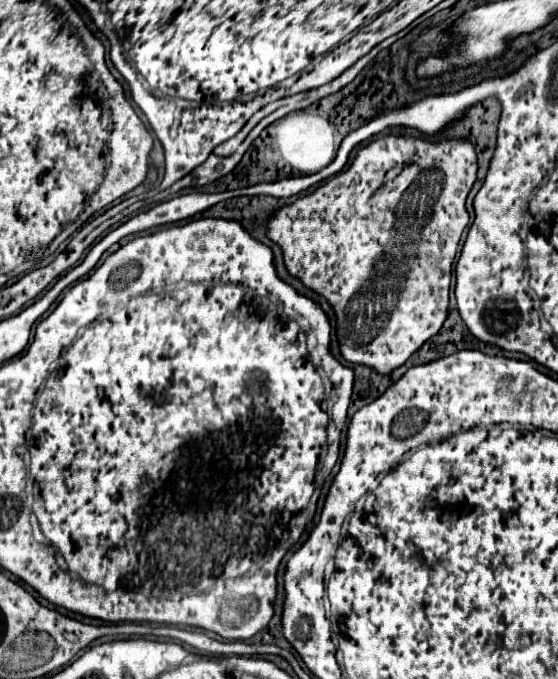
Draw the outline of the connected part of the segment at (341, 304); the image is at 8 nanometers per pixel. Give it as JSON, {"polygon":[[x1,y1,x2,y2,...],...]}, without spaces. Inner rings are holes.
{"polygon":[[386,135,370,141,366,147,362,147,352,165,328,179,324,185,320,185,314,193,300,197,292,205,284,205,280,211,274,211,266,223,268,239,278,243,282,247,284,265,290,275,298,277,304,287,312,289,314,293,322,295,330,307,336,313,336,337,340,345,340,353,348,363,366,365,374,369,380,375,390,375,394,369,406,363,406,359,416,353,430,337,434,337,446,317,448,317,448,293,450,293,450,279,452,279,452,263,458,251,458,243,462,237,464,227,468,225,468,211,464,207,466,197,476,181,478,161,474,145,468,139,438,139,438,137,410,137,410,135]]}

